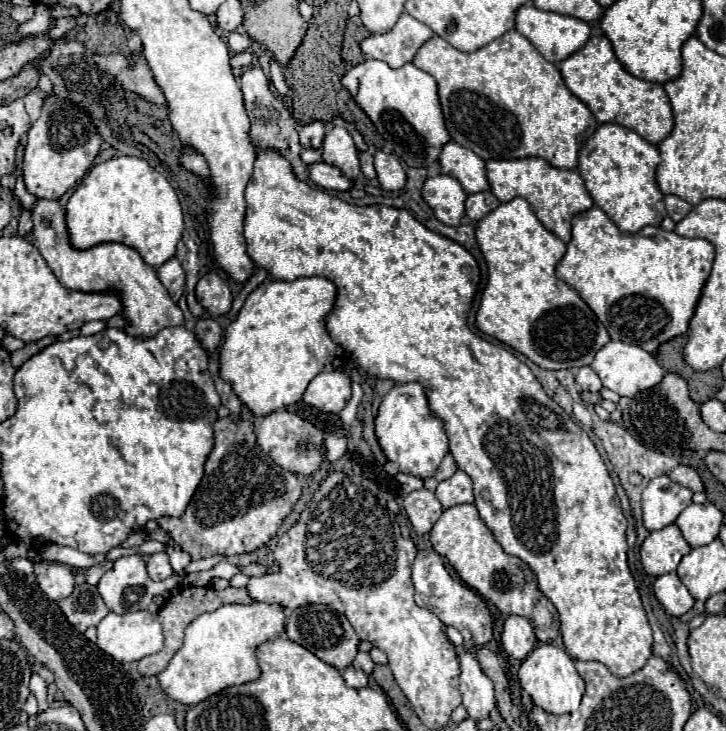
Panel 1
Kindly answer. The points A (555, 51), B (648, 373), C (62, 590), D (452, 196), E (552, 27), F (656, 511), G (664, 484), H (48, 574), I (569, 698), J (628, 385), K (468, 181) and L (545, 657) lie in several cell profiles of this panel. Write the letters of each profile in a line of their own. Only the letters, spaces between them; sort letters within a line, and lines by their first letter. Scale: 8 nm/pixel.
A E
B J
C H
D
F G
I L
K

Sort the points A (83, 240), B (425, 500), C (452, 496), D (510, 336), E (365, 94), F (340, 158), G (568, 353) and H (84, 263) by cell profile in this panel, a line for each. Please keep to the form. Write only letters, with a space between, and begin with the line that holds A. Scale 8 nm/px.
A
B
C
D G
E
F
H

